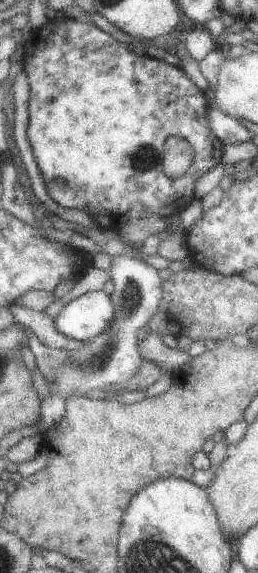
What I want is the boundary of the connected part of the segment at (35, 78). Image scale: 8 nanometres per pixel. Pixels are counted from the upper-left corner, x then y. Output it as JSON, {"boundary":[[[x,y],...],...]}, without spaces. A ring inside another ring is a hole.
{"boundary":[[[63,18],[47,22],[37,30],[30,31],[28,39],[20,43],[23,49],[21,64],[25,71],[29,96],[27,101],[27,122],[26,139],[30,148],[31,156],[36,162],[41,180],[45,185],[45,190],[49,198],[59,204],[59,206],[81,210],[88,214],[92,222],[98,229],[117,230],[128,220],[145,218],[148,216],[158,216],[165,220],[178,215],[193,199],[194,182],[212,166],[220,162],[223,153],[222,142],[213,136],[208,127],[206,119],[206,105],[208,102],[204,97],[204,92],[200,91],[179,68],[173,67],[163,62],[161,59],[150,58],[147,55],[135,56],[131,50],[127,50],[123,43],[113,39],[111,35],[101,31],[91,23],[81,21],[81,19]],[[167,137],[181,137],[192,146],[194,158],[185,174],[180,177],[170,179],[162,173],[160,163],[160,151],[162,144]]]}

